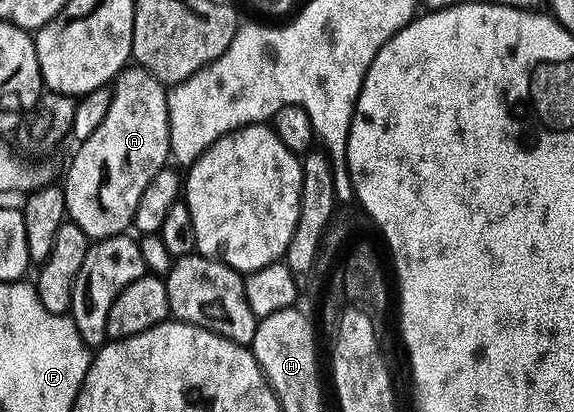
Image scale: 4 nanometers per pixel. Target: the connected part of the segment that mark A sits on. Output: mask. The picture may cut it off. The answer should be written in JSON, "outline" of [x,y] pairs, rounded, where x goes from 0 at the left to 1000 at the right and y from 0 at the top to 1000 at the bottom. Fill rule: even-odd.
{"outline":[[[221,160],[199,187],[192,226],[188,279],[167,306],[162,325],[134,352],[122,410],[115,417],[115,522],[159,585],[185,573],[211,573],[232,546],[233,512],[244,471],[279,410],[291,405],[296,376],[296,308],[293,306],[291,206],[279,201],[265,177],[239,160]]]}

